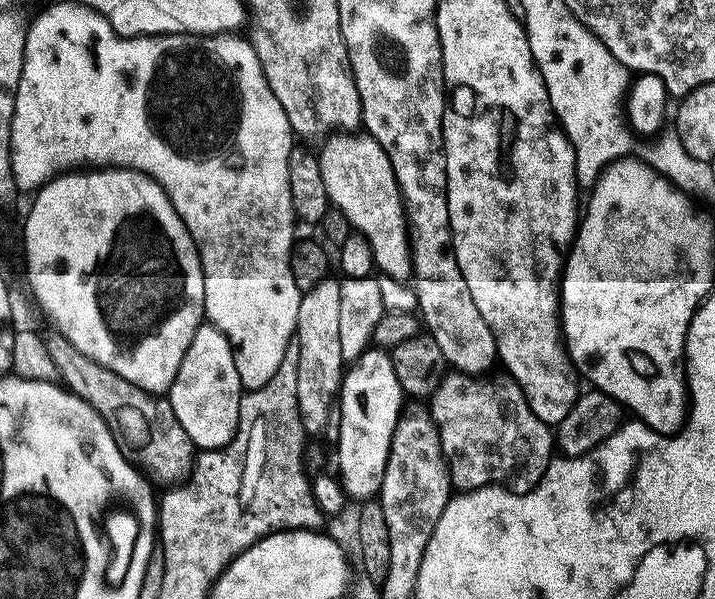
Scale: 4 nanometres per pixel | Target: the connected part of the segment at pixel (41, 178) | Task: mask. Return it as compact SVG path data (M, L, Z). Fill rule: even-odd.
M56 34L43 35L36 38L35 43L28 48L28 64L24 71L24 78L18 85L19 96L19 117L16 119L16 124L11 128L11 152L13 164L13 176L16 179L17 189L32 188L31 190L39 190L48 183L49 180L56 179L57 176L63 176L69 170L80 170L85 166L91 166L96 170L108 170L127 168L137 172L144 173L145 176L150 176L152 179L164 187L164 192L170 198L170 202L174 206L174 210L182 218L182 222L188 228L192 240L196 243L200 253L200 265L204 271L204 314L207 323L219 330L223 336L228 338L232 353L234 354L234 366L238 366L238 378L240 379L241 389L251 390L261 388L270 382L270 378L274 378L274 374L278 370L278 362L282 362L282 354L286 354L286 346L290 342L290 338L296 335L296 323L298 322L298 306L302 293L298 290L298 286L294 282L294 274L290 274L290 254L294 243L294 235L292 236L292 224L294 225L294 217L292 214L292 203L290 202L290 182L286 174L286 162L290 158L290 150L294 146L294 133L290 122L286 118L286 110L282 110L282 106L278 102L278 98L274 98L274 94L270 90L270 86L264 77L262 66L256 57L256 51L252 49L252 45L247 39L240 34L220 34L220 46L218 52L222 54L222 58L226 58L232 64L238 64L240 70L240 82L242 82L242 90L244 90L244 126L240 130L240 148L244 152L244 158L248 162L246 172L244 172L244 180L250 180L250 184L260 184L260 186L224 186L224 172L214 170L214 168L198 168L194 162L186 162L176 158L168 148L166 148L166 118L152 118L148 123L148 128L144 124L142 118L142 110L128 110L126 104L110 104L110 100L118 100L120 94L124 92L124 86L120 82L118 88L114 86L106 86L106 70L102 68L104 62L102 58L96 58L92 62L90 48L81 47L77 44L64 44L63 46L52 46L52 42L56 42L54 38Z

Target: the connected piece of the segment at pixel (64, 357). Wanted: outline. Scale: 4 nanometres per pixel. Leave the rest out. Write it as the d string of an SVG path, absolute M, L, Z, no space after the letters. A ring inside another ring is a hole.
M52 334L47 341L50 358L54 358L68 390L96 411L102 422L107 424L121 454L131 460L149 481L157 485L179 486L191 477L198 449L190 434L182 430L182 422L178 422L167 398L143 392L134 386L134 382L126 382L126 378L114 374L114 370L86 358L64 336Z

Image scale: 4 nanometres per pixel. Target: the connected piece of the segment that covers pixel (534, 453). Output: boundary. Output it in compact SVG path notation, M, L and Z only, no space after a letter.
M448 370L441 375L440 384L430 397L432 419L440 429L440 445L452 473L453 485L460 490L499 486L523 494L540 483L554 459L553 429L530 410L524 389L515 380L484 379L488 378Z

